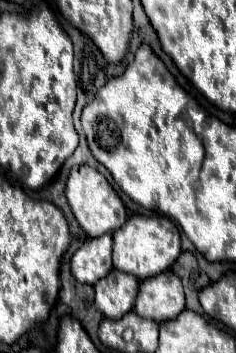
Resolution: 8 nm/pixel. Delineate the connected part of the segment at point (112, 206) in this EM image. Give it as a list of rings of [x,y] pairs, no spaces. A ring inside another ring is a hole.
[[[89,165],[73,167],[71,173],[69,173],[69,179],[67,179],[65,193],[67,193],[69,205],[73,209],[73,215],[75,215],[77,223],[81,225],[81,229],[89,237],[99,237],[103,233],[113,233],[115,229],[119,229],[127,221],[127,209],[123,205],[123,201],[113,191],[109,181],[95,167],[89,167]]]

